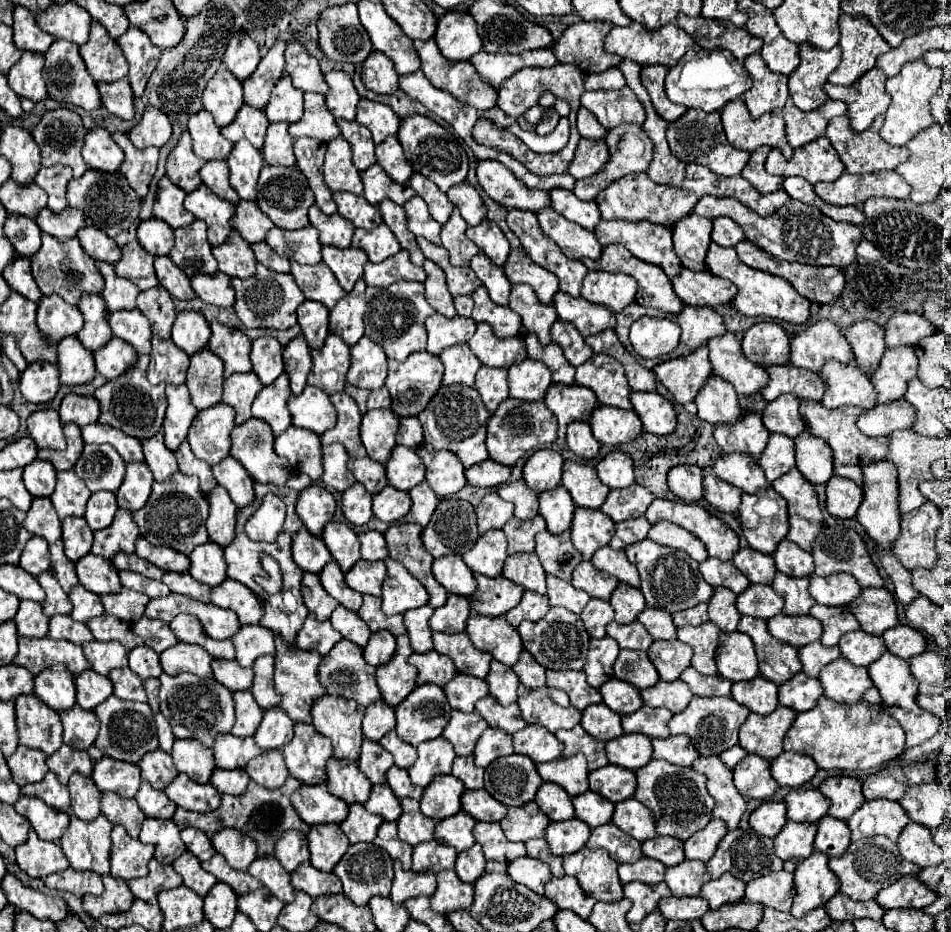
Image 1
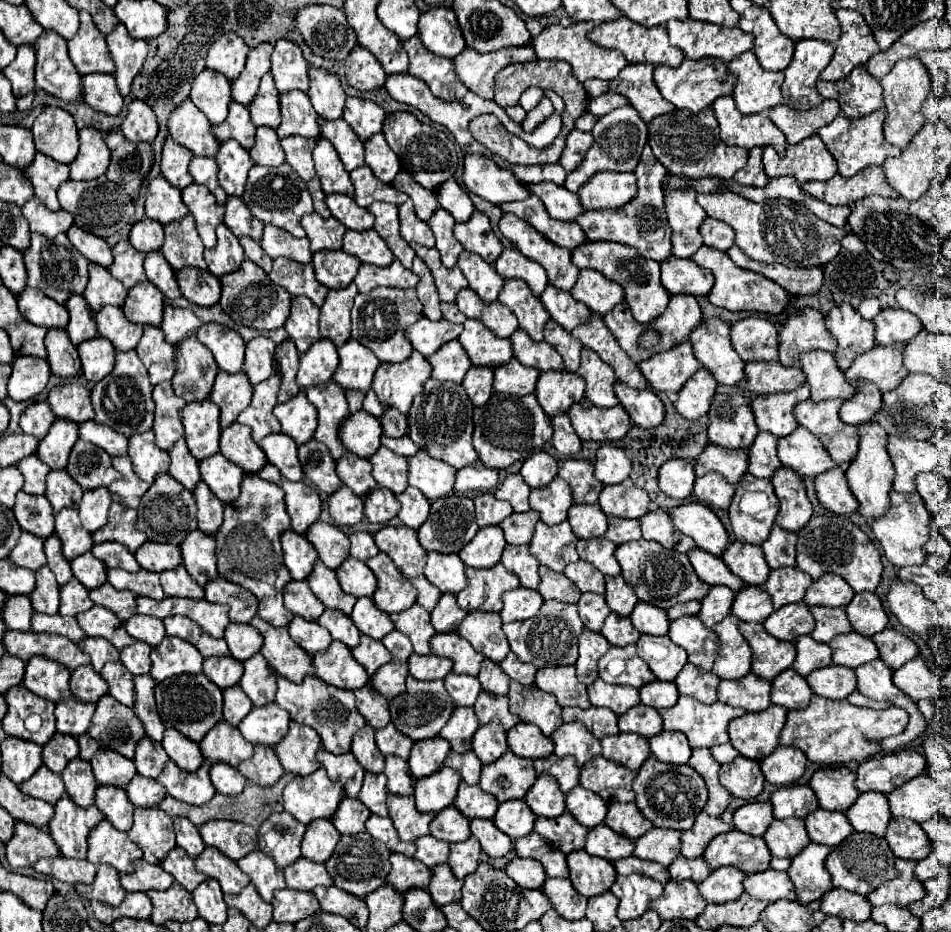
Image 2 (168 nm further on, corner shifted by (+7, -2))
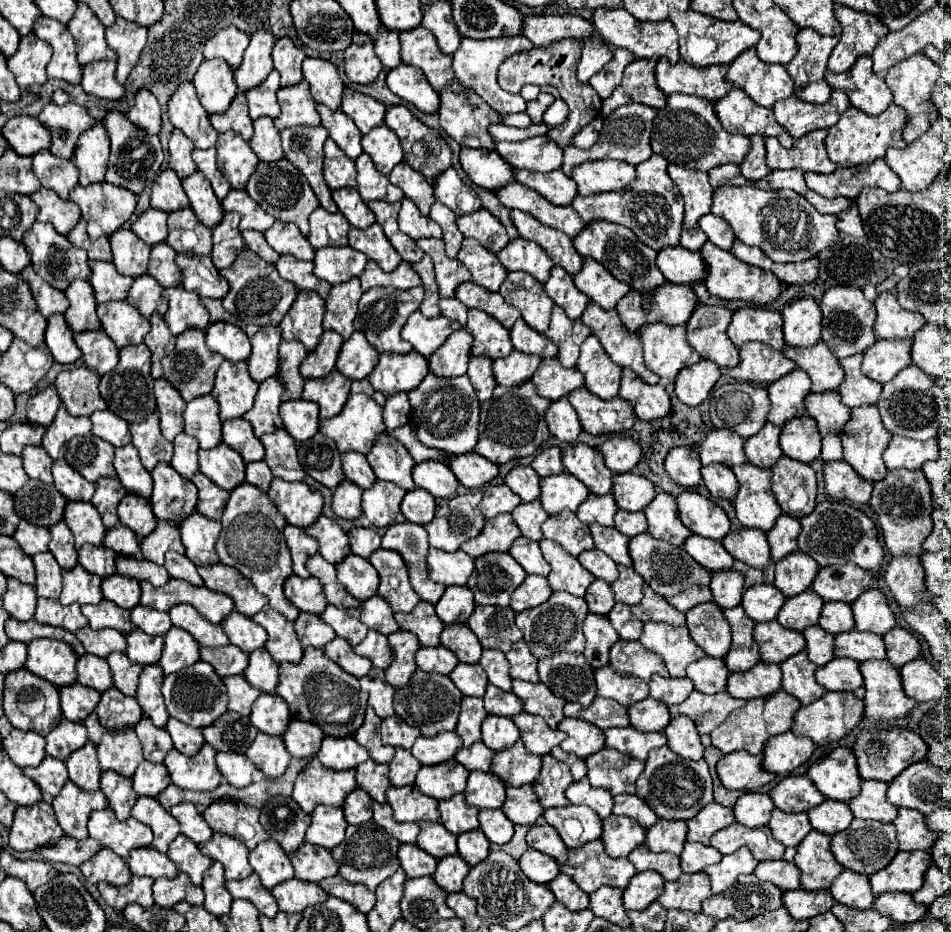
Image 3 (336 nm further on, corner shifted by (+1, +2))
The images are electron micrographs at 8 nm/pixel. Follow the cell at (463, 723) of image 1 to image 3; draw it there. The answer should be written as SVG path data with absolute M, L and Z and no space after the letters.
M462 698L462 710L460 710L460 720L456 726L456 734L462 738L464 748L470 748L474 742L480 740L480 724L488 716L484 710L482 698Z

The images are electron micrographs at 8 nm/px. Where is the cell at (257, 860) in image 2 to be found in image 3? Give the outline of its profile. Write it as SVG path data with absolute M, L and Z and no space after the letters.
M266 840L250 852L250 866L260 876L260 882L266 890L272 890L274 886L294 878L290 858L282 852L282 848L278 848L278 844L274 844L274 840Z

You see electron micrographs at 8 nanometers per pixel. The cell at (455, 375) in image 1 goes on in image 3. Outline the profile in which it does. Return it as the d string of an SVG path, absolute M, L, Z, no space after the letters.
M466 328L452 332L448 340L430 356L428 360L430 372L444 378L466 374L470 360L470 344L472 344L472 336Z

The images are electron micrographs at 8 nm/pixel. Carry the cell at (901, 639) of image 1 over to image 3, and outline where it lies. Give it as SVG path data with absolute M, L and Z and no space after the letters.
M896 626L884 634L884 644L886 644L888 662L896 668L902 668L906 662L918 658L918 654L920 654L918 638L900 626Z

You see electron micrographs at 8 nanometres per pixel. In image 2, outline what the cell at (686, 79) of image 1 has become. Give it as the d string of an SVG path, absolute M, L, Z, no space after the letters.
M686 60L678 66L678 68L670 68L670 66L656 66L654 68L654 84L658 86L660 94L672 102L676 108L686 108L690 112L700 112L704 108L708 108L716 98L720 96L730 96L736 84L736 78L728 74L728 66L714 60L714 64L710 62L702 62L702 66L694 66L692 62L688 64Z

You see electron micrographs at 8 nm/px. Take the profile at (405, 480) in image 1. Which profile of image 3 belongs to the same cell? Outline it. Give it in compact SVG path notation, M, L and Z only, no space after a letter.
M382 434L370 454L366 456L374 474L380 480L394 482L402 490L414 490L416 484L412 480L412 466L416 464L412 456L398 444L398 440L390 440L390 436Z

